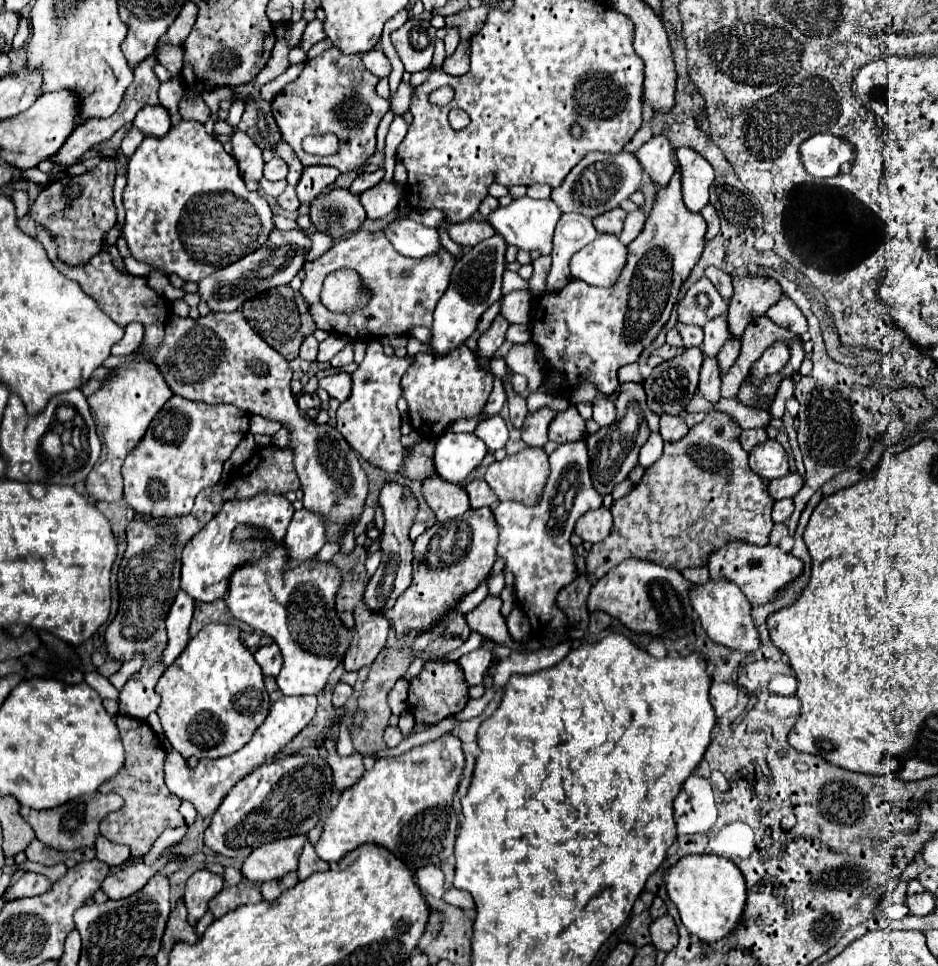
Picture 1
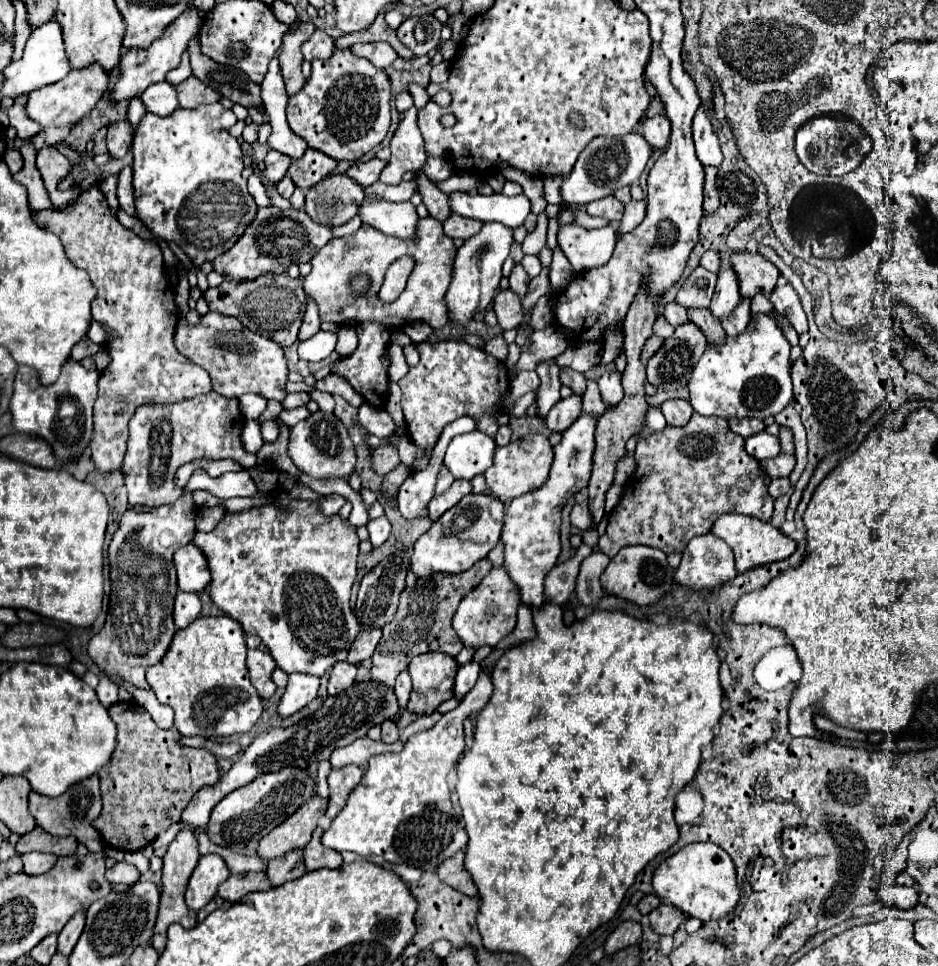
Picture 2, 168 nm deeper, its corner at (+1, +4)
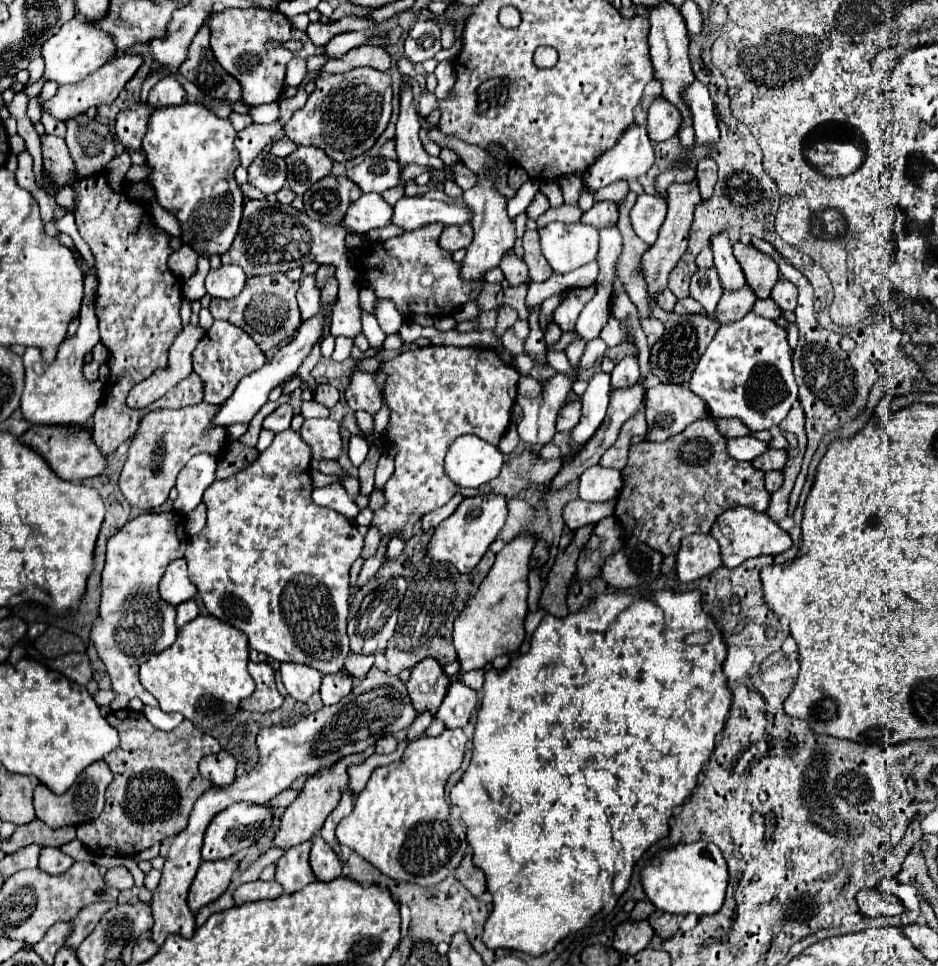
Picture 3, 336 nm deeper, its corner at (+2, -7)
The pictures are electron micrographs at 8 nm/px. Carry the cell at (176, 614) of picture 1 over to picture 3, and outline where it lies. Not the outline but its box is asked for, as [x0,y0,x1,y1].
[176,599,198,627]

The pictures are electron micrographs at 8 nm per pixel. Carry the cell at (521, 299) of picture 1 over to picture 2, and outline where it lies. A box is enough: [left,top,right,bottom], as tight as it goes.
[509,264,529,300]

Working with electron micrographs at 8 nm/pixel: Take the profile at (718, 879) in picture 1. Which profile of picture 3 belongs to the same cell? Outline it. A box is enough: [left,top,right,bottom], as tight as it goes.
[640,841,728,915]

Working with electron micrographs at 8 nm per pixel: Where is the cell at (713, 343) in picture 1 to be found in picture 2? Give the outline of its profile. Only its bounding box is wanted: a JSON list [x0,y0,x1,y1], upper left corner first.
[709,254,741,322]

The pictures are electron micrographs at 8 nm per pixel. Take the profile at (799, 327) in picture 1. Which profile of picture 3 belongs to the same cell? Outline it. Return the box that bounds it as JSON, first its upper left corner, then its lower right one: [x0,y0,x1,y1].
[770,281,798,311]

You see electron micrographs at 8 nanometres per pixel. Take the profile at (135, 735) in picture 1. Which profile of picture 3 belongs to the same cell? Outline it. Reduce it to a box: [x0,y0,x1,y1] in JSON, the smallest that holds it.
[76,709,220,857]

